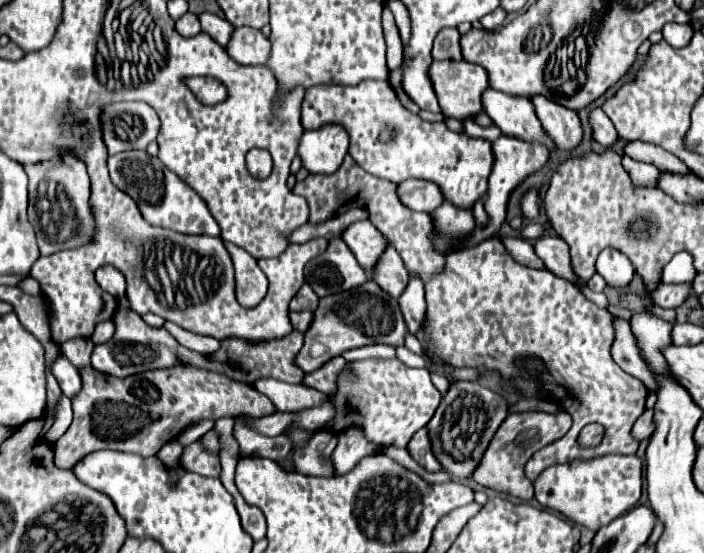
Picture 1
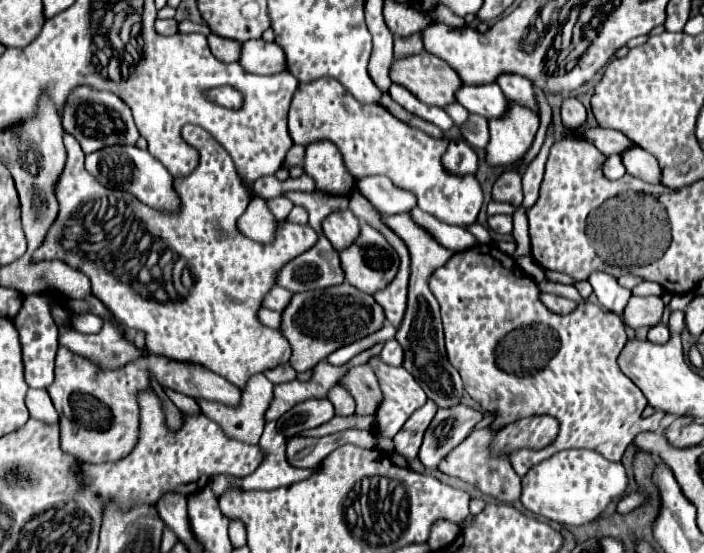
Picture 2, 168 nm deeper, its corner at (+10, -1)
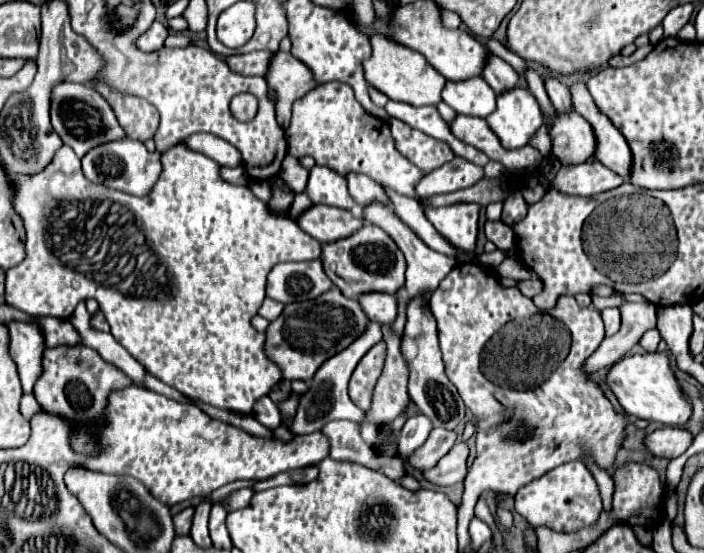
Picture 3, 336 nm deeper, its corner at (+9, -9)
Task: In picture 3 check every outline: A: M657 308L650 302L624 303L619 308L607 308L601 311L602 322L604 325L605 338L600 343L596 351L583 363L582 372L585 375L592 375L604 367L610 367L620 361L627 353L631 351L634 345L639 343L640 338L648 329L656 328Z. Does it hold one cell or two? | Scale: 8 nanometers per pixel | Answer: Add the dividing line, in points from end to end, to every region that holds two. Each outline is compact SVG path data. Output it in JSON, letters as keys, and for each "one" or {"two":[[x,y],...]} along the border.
{"A":{"two":[[619,308],[619,328],[612,335],[605,338]]}}

